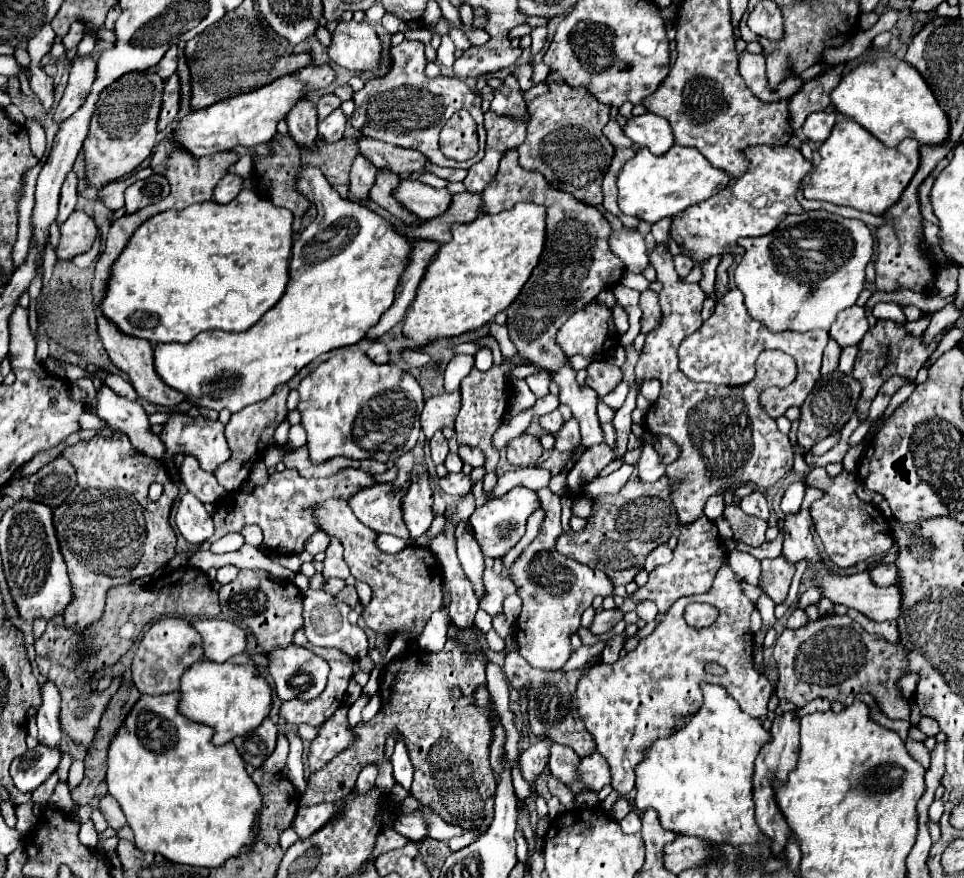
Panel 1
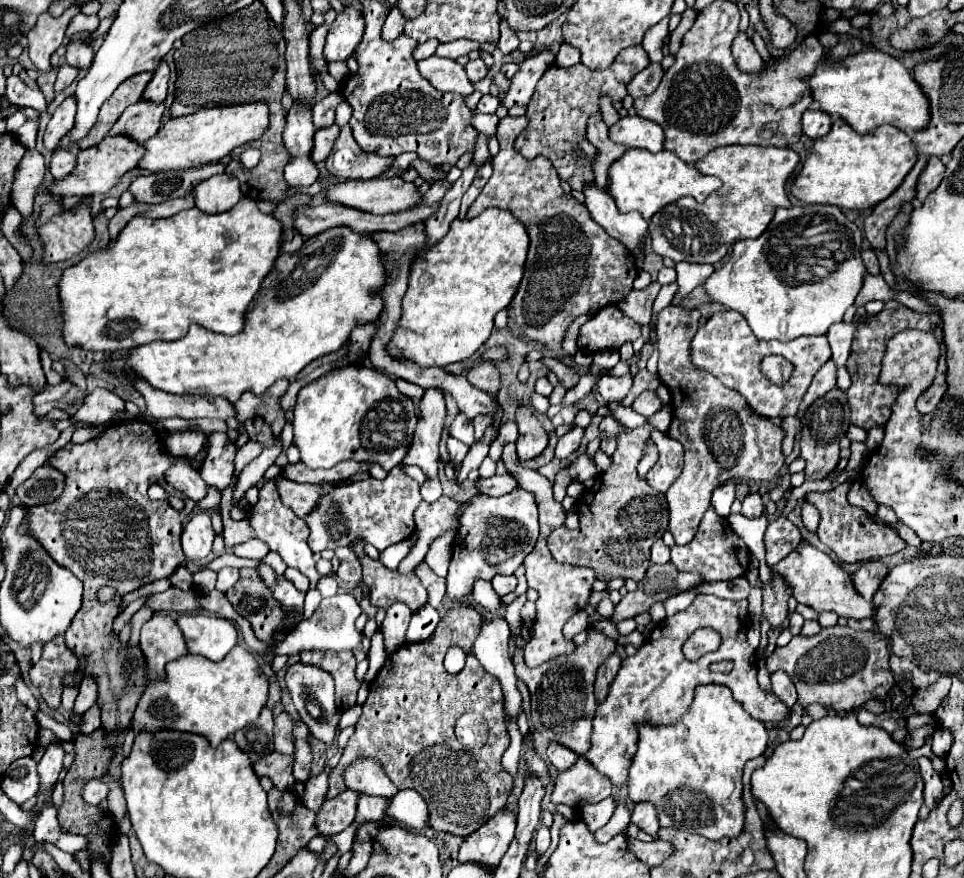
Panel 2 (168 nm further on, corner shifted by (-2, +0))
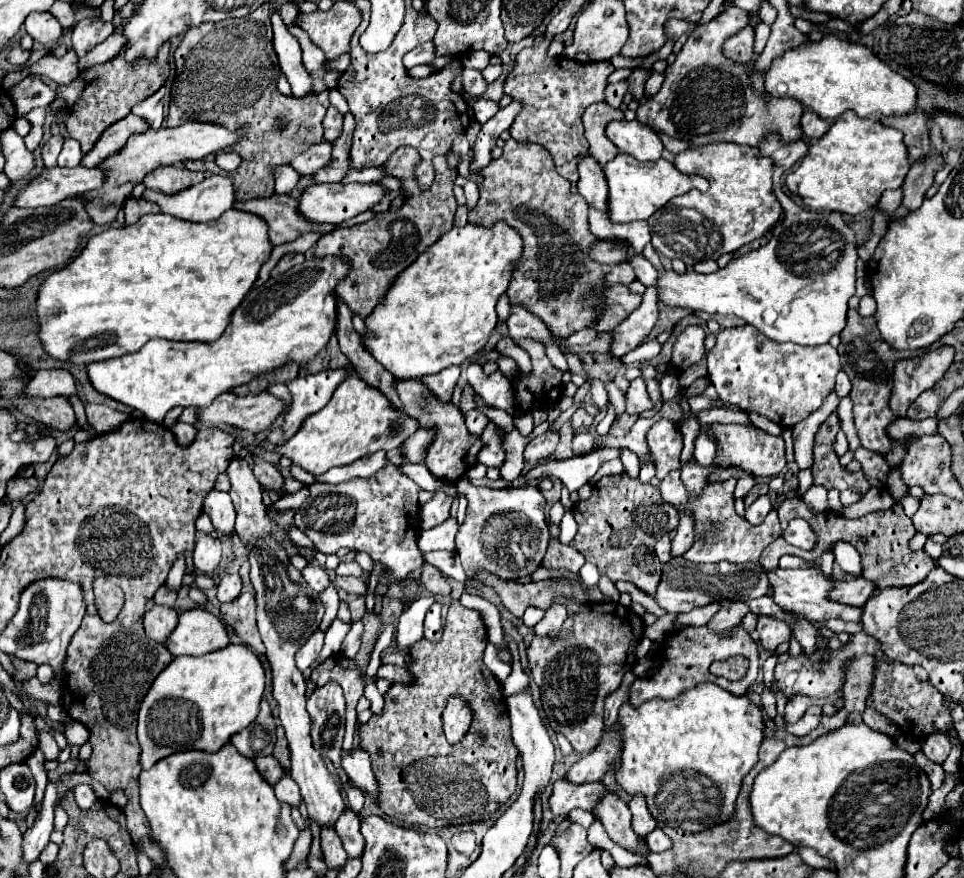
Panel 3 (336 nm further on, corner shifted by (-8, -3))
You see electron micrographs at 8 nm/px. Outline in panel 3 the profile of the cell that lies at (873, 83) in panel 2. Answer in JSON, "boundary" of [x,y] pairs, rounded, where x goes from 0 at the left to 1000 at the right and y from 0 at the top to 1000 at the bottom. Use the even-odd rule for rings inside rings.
{"boundary":[[[855,40],[851,47],[836,47],[815,60],[803,65],[803,72],[793,83],[795,104],[801,110],[820,110],[830,115],[836,124],[842,124],[849,133],[865,138],[876,126],[886,126],[890,133],[900,131],[938,131],[950,124],[950,99],[934,83],[925,81],[894,49],[882,49],[867,40]]]}

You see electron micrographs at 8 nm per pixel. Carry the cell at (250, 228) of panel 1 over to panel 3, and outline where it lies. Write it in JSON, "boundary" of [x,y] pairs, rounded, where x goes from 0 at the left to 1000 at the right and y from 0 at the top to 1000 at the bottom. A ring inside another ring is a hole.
{"boundary":[[[237,238],[234,243],[230,243],[230,247],[226,247],[226,252],[218,252],[218,254],[199,254],[199,252],[183,249],[178,245],[162,243],[162,245],[149,245],[139,256],[110,261],[102,268],[95,268],[79,295],[75,295],[64,306],[54,309],[44,320],[39,336],[37,336],[37,359],[39,359],[39,372],[41,372],[39,384],[44,388],[44,395],[48,397],[48,402],[54,409],[79,413],[79,416],[83,416],[83,413],[91,416],[98,411],[110,411],[110,409],[127,407],[131,402],[139,402],[151,388],[156,388],[160,384],[168,384],[168,386],[176,386],[176,388],[222,388],[232,379],[232,375],[239,366],[239,356],[251,345],[251,341],[255,338],[255,334],[259,331],[259,327],[268,318],[268,309],[274,302],[274,297],[278,295],[280,286],[282,286],[282,277],[278,272],[278,256],[272,249],[268,249],[266,245],[253,243],[247,238]]]}

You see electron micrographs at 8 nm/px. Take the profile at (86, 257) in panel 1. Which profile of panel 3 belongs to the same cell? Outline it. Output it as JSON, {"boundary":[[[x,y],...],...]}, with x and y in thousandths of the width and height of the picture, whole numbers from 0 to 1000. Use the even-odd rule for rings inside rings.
{"boundary":[[[218,199],[210,208],[199,211],[197,215],[191,215],[189,220],[183,220],[180,224],[172,224],[170,220],[151,215],[149,218],[149,227],[164,231],[168,243],[174,243],[174,245],[178,245],[183,249],[191,249],[191,252],[222,252],[222,249],[226,249],[232,240],[237,240],[243,233],[243,213],[241,213],[241,206],[237,202]]]}

